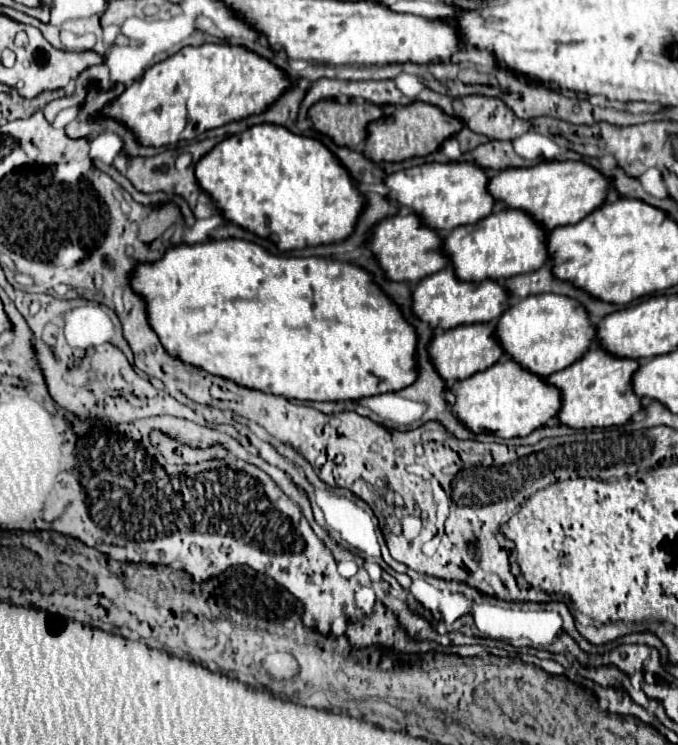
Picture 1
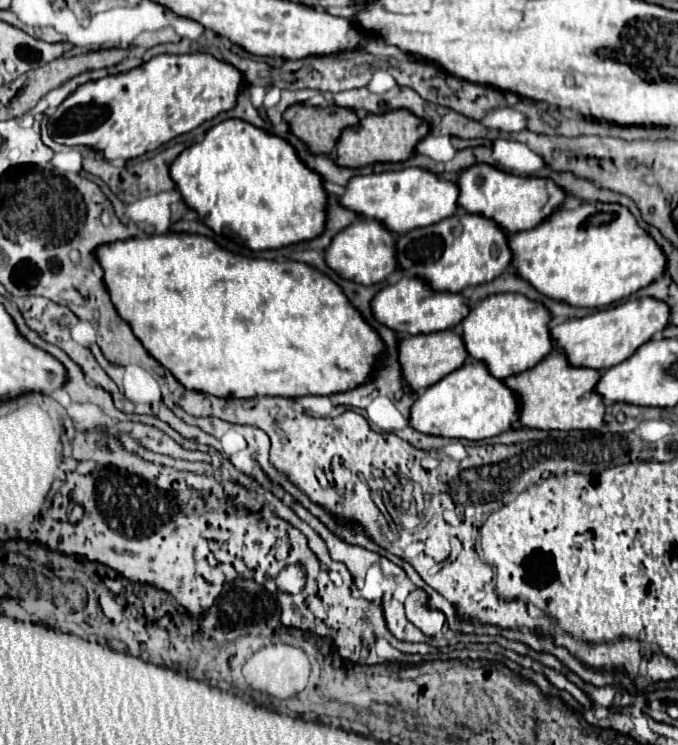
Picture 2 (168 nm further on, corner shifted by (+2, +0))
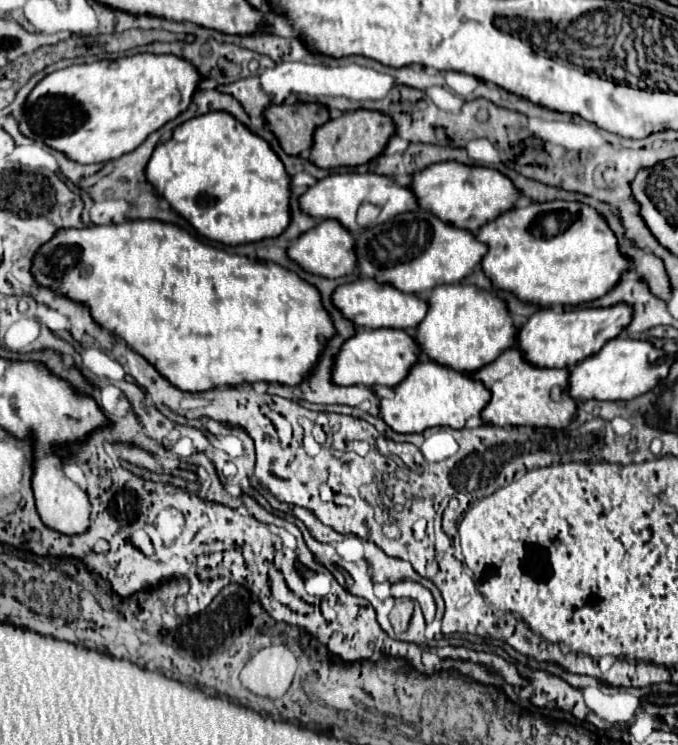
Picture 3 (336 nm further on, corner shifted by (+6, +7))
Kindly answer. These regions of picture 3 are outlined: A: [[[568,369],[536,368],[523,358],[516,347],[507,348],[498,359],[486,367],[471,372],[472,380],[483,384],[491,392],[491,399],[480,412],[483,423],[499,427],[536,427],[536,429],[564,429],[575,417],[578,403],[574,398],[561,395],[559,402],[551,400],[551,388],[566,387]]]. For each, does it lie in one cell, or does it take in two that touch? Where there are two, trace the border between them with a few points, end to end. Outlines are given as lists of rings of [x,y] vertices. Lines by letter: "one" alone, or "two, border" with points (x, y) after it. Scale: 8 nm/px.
A: one

